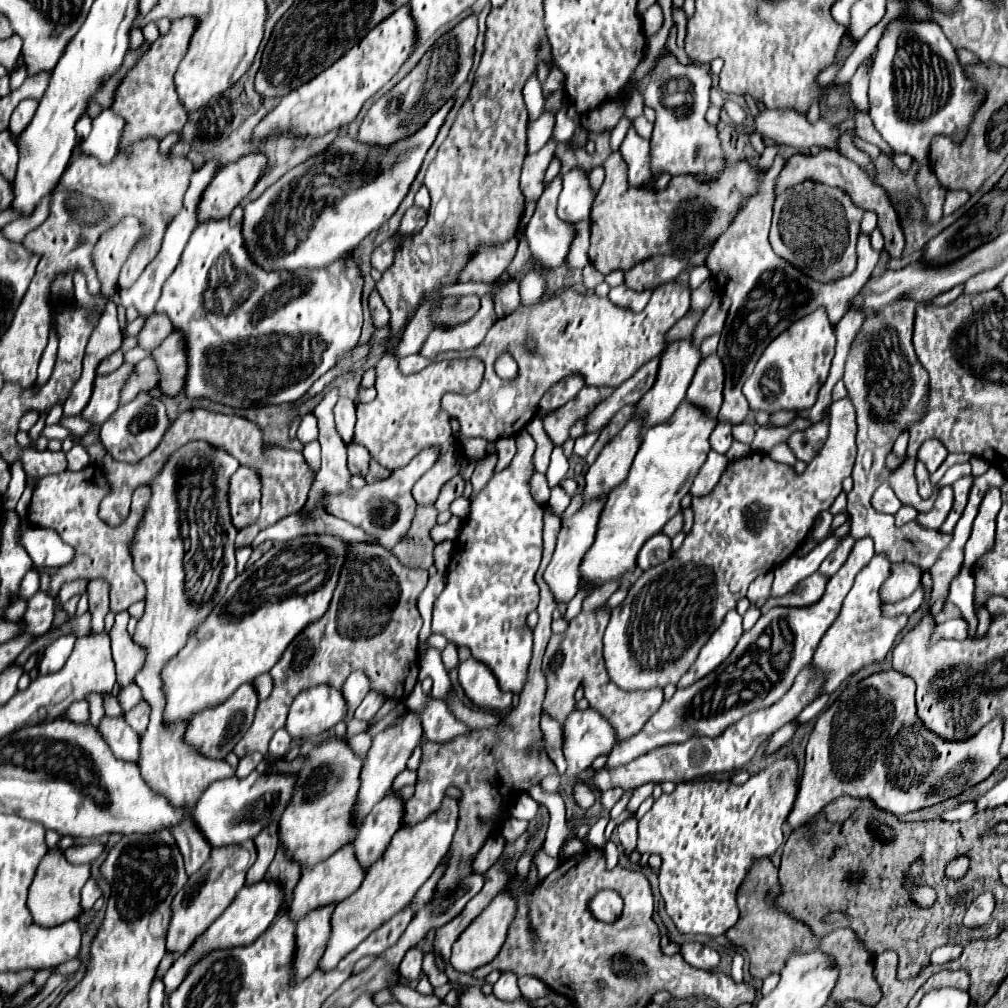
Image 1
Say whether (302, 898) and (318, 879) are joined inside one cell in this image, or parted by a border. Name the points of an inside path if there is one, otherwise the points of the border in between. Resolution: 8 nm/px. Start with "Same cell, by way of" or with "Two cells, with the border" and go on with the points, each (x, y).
Same cell, by way of (307, 887)

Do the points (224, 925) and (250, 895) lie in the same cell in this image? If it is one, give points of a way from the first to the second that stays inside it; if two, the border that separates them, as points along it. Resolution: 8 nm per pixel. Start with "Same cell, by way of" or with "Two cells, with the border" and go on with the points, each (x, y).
Same cell, by way of (233, 910)

